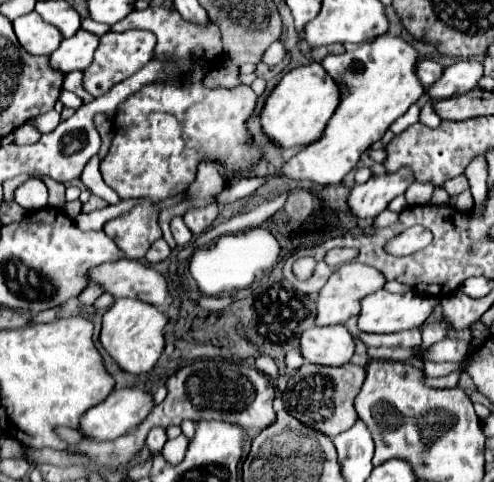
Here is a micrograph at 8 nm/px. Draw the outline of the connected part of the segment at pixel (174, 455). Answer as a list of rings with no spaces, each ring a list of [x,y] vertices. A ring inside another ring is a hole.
[[[181,434],[181,436],[177,436],[175,440],[167,440],[165,442],[165,446],[163,446],[163,454],[167,454],[167,460],[169,462],[181,462],[183,460],[183,454],[185,454],[185,450],[187,450],[187,436],[185,434]]]

